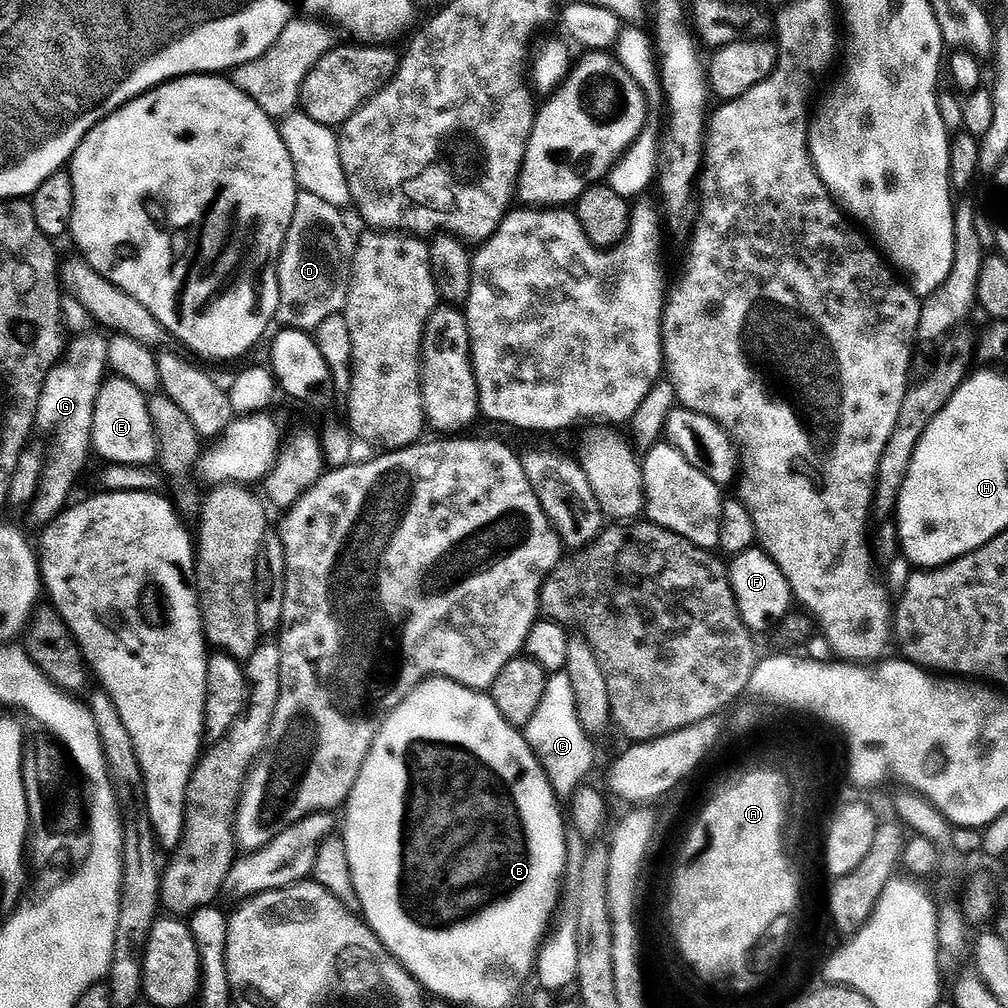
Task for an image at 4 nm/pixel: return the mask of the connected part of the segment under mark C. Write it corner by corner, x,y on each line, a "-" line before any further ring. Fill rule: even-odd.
565,671
553,673
549,677
538,709
525,725
524,733
552,787
558,792
563,792
564,789
567,792
574,790
587,779
586,772
591,770
596,752
591,742
593,739
578,718
573,687

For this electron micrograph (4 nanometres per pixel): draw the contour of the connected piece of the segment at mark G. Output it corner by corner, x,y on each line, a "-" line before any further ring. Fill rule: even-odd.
87,330
75,335
72,338
74,340
69,341
63,359
51,368
50,374
44,379
43,394
36,411
36,428
39,433
55,434
57,438
52,450
57,458
54,476
45,478
44,492
35,498
30,508
31,520
42,528
51,524
67,507
76,478
84,462
92,454
95,404
110,368
109,339
102,335
104,334
98,330

